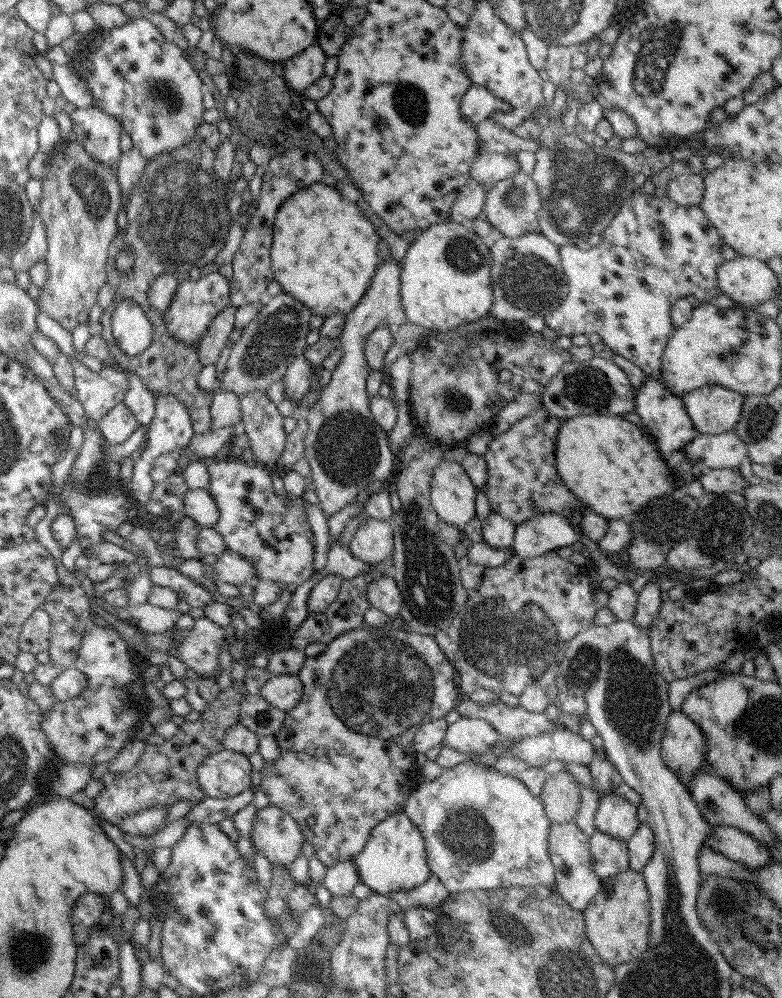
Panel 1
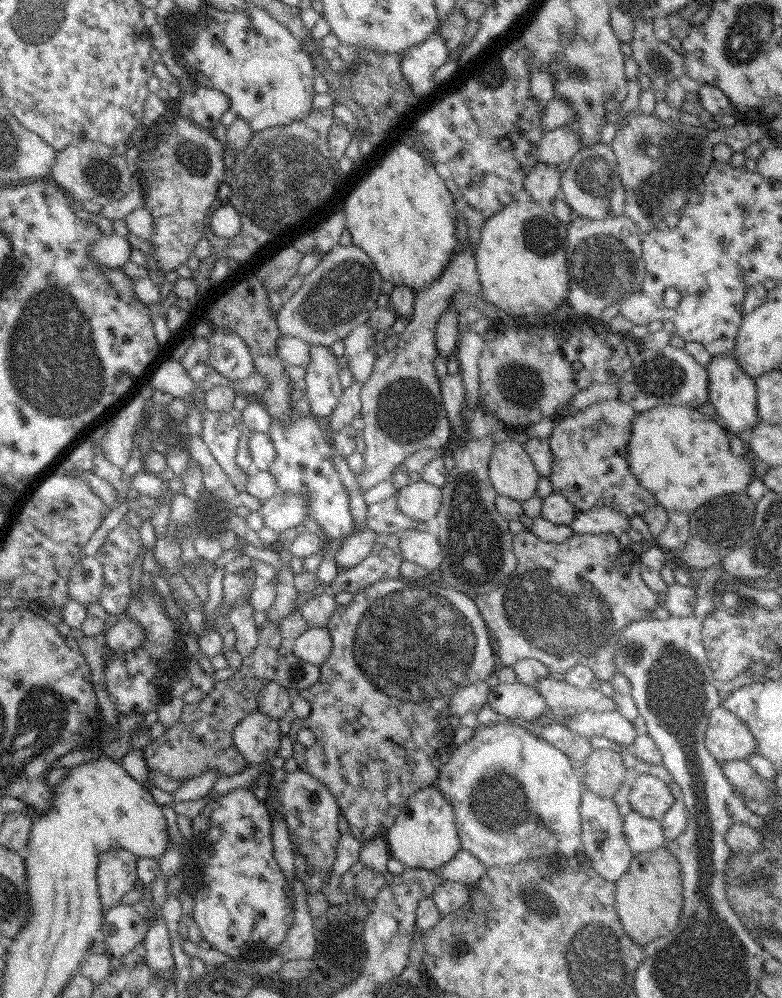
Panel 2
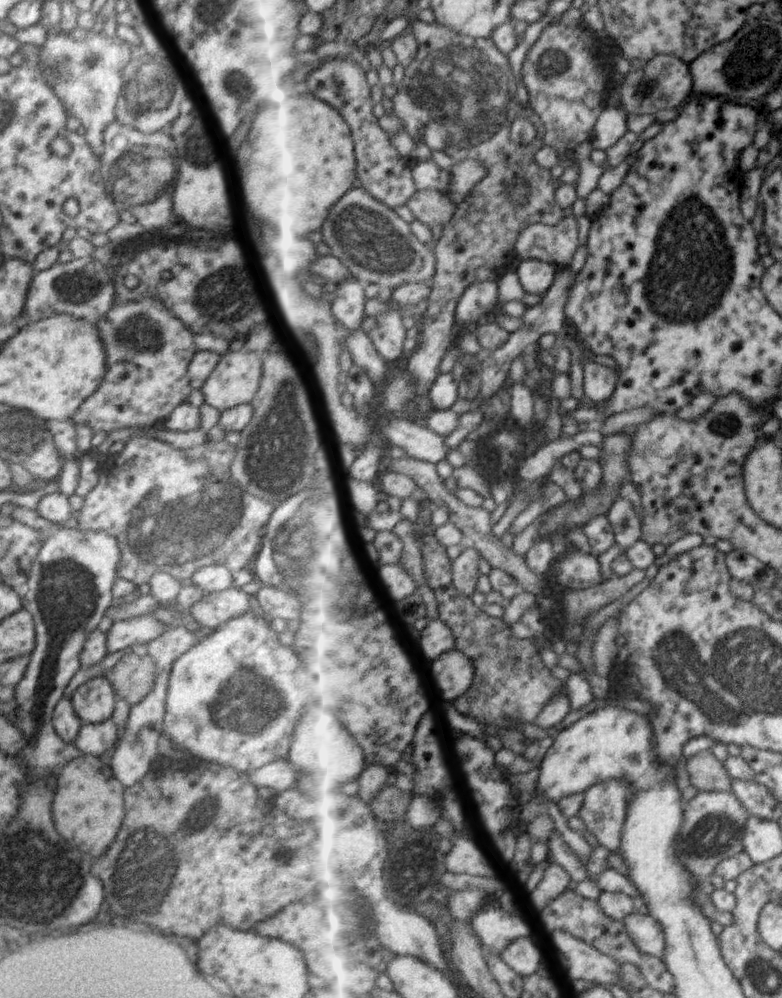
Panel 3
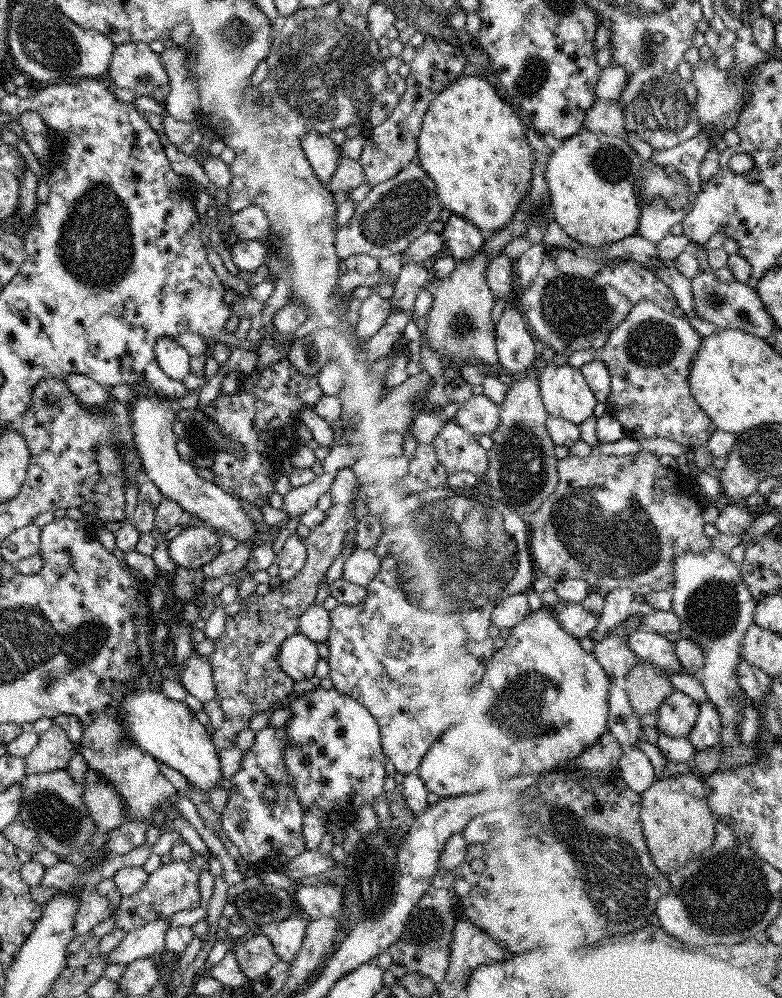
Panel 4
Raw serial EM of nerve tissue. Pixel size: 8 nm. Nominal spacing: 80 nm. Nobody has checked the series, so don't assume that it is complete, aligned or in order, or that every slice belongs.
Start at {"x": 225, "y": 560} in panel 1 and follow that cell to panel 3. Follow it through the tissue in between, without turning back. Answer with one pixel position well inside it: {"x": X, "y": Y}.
{"x": 421, "y": 445}

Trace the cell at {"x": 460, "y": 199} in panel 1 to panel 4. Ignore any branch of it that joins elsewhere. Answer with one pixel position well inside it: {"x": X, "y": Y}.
{"x": 605, "y": 117}

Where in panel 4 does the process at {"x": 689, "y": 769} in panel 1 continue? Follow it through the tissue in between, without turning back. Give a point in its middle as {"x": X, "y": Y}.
{"x": 771, "y": 652}

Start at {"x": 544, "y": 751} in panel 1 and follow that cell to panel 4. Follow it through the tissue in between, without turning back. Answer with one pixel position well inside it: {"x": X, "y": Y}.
{"x": 652, "y": 647}

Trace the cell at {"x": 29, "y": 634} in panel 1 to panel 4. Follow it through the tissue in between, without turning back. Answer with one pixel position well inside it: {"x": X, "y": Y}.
{"x": 150, "y": 497}

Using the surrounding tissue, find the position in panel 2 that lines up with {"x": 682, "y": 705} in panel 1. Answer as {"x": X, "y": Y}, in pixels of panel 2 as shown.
{"x": 727, "y": 703}

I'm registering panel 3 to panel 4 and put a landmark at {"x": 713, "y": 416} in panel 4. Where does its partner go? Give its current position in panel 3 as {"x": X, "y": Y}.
{"x": 71, "y": 404}

